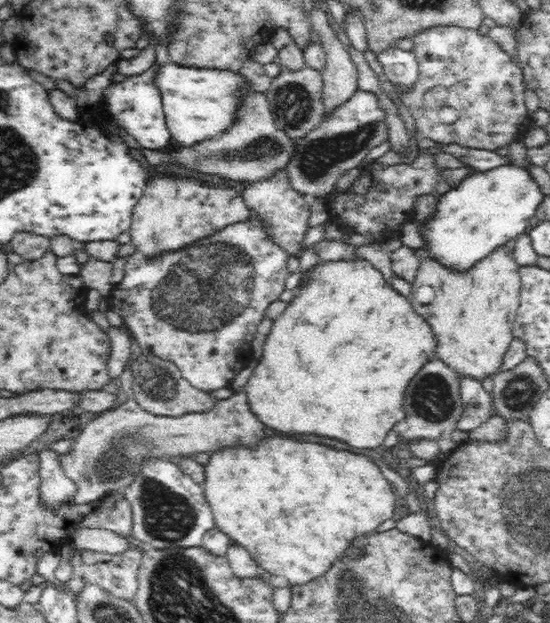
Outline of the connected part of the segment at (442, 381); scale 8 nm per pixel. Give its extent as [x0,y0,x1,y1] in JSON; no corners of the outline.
[394,358,464,455]

